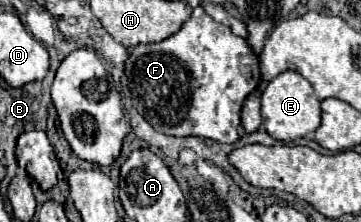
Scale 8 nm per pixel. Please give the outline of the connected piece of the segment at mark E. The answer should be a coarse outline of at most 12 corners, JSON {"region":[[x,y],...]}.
{"region":[[296,71],[262,91],[262,123],[290,143],[320,125],[320,101]]}

